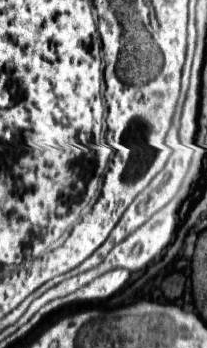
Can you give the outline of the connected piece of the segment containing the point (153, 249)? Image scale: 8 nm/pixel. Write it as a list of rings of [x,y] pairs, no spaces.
[[[169,202],[165,208],[161,208],[157,214],[153,214],[151,220],[147,220],[141,228],[137,228],[131,236],[127,236],[121,244],[117,244],[117,246],[109,252],[109,256],[107,256],[99,266],[95,266],[93,270],[87,270],[87,272],[83,272],[83,274],[77,274],[77,276],[73,276],[73,278],[63,280],[61,284],[57,284],[57,288],[47,290],[47,294],[43,294],[43,296],[39,296],[39,298],[53,298],[55,290],[63,290],[65,294],[71,294],[71,292],[79,290],[81,286],[89,284],[93,278],[97,278],[97,276],[101,276],[101,274],[113,270],[113,268],[127,268],[127,270],[131,270],[131,272],[143,270],[143,268],[149,266],[155,258],[163,256],[163,250],[173,242],[175,228],[177,228],[177,216],[175,216],[175,212],[173,212],[173,202]]]

